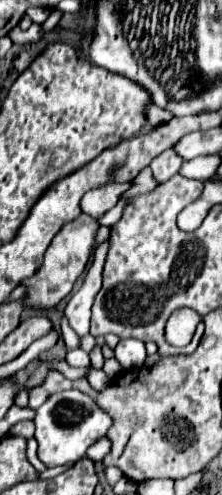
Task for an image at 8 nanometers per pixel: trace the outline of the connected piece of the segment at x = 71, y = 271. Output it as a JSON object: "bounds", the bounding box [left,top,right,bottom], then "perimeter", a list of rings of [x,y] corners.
{"bounds":[21,215,99,309],"perimeter":[[[79,215],[77,219],[63,225],[63,229],[53,237],[49,249],[45,251],[43,265],[37,269],[35,275],[21,281],[21,285],[25,287],[25,297],[23,297],[25,307],[53,309],[73,289],[75,281],[85,271],[97,229],[99,229],[99,223],[89,215]]]}

